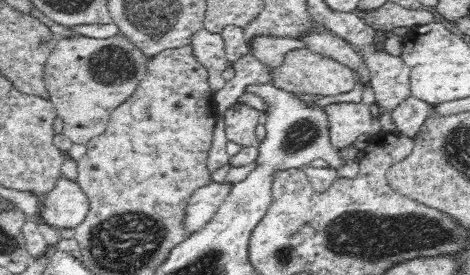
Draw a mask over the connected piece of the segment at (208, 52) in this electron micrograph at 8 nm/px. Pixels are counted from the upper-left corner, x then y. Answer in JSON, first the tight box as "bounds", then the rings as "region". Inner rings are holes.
{"bounds":[190,28,227,91],"region":[[[205,28],[193,34],[190,43],[194,57],[207,69],[208,83],[214,91],[225,86],[221,73],[227,68],[227,57],[223,38]]]}

